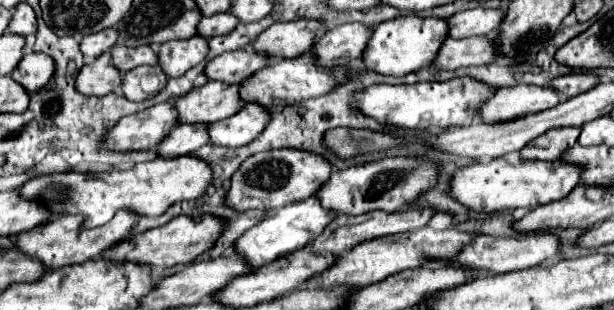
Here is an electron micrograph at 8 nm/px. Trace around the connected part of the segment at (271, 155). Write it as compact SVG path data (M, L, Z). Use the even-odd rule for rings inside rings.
M291 148L259 152L249 156L231 176L231 186L225 196L225 206L235 212L247 212L247 210L269 212L285 204L301 202L313 196L315 190L325 180L329 180L329 174L331 174L329 162L313 152L291 150Z

